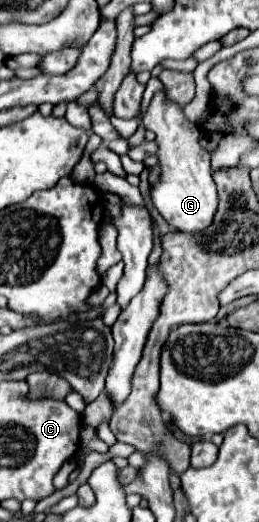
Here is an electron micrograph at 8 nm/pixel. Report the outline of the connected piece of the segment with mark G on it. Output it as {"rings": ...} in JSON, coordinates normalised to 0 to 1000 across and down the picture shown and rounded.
{"rings":[[[633,170],[595,178],[564,220],[548,224],[548,239],[602,255],[595,270],[610,278],[602,301],[618,316],[618,339],[579,362],[595,397],[687,443],[734,446],[788,439],[826,416],[826,400],[842,397],[842,374],[811,328],[811,293],[764,274],[764,243],[710,224],[703,205],[649,190]]]}

